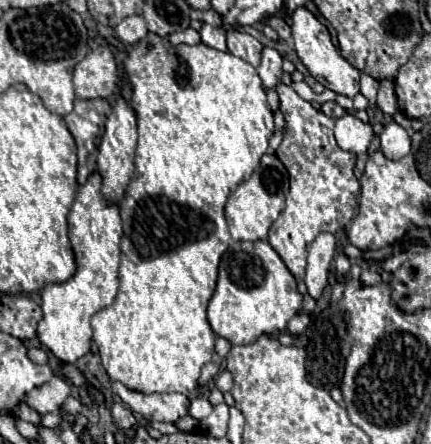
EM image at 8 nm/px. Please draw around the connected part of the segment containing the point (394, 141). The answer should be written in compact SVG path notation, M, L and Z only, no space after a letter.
M389 122L381 132L381 150L389 160L401 160L411 152L411 138L403 126Z

